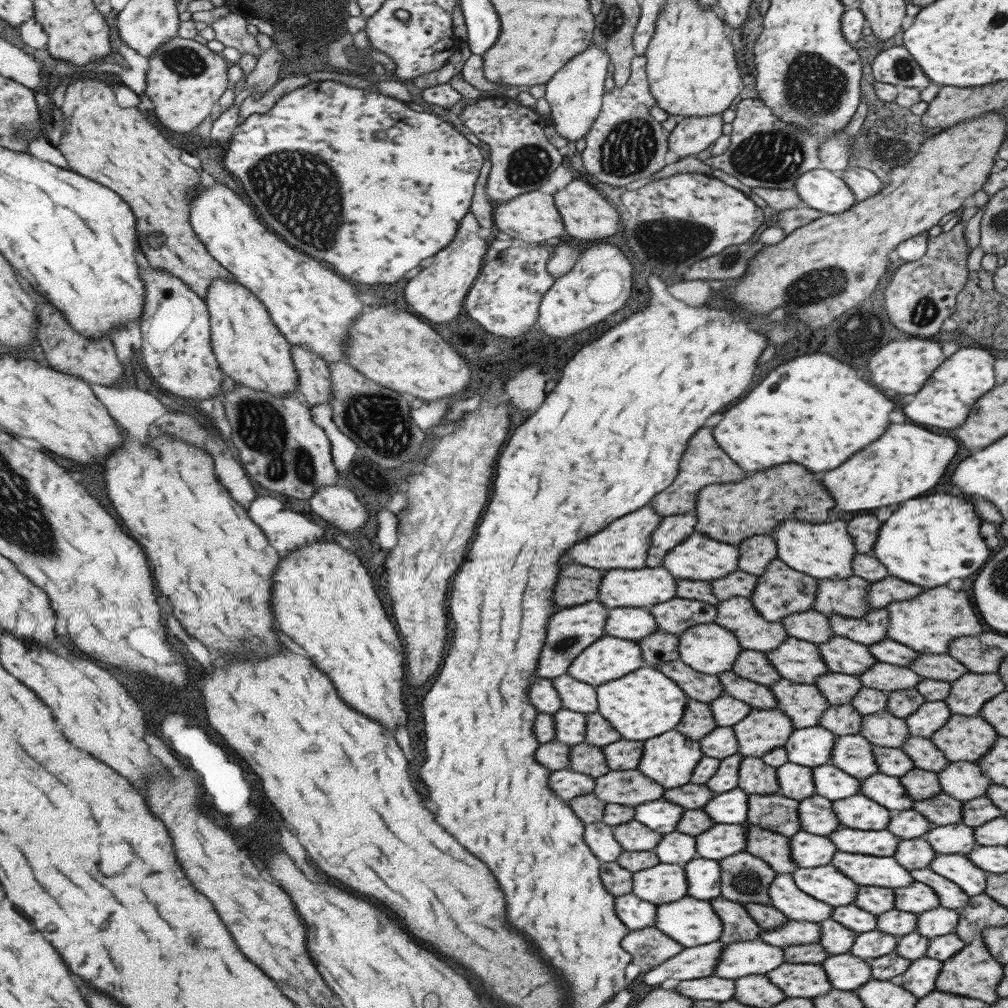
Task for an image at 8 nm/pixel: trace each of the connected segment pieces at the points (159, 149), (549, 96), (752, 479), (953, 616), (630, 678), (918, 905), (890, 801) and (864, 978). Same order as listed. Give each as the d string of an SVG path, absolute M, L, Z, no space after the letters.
M75 78L62 91L63 103L59 106L59 114L63 124L57 150L63 155L69 170L106 186L129 206L135 218L137 246L149 265L181 279L203 300L211 279L233 279L229 271L209 255L189 225L189 201L197 191L200 178L193 168L179 161L181 150L171 145L153 125L147 124L135 108L121 108L115 101L114 90L99 80Z
M591 42L581 53L573 55L545 84L543 97L549 103L554 128L567 142L575 142L589 132L589 125L601 108L603 83L609 67L609 55L603 47Z
M797 464L771 466L769 470L759 470L739 482L711 484L701 488L696 496L694 531L733 546L749 536L771 534L781 520L814 522L821 520L829 508L833 508L833 500L823 486L811 472Z
M945 586L925 590L913 598L891 601L885 605L885 609L889 612L887 638L904 644L920 654L943 654L947 650L949 638L953 640L963 634L975 636L983 632L983 626L973 614L967 596L963 596L963 592L953 592Z
M646 664L615 680L597 685L595 696L597 712L609 722L610 728L618 732L621 739L630 741L644 741L675 728L687 703L687 696L673 680Z
M915 882L905 886L893 889L895 892L893 907L894 910L900 912L909 912L912 914L920 914L925 910L932 910L938 907L938 899L935 897L935 892L921 884Z
M875 773L859 782L859 794L891 812L911 809L913 800L897 777Z
M852 954L827 955L820 963L825 970L832 989L853 991L871 979L871 968L867 961Z

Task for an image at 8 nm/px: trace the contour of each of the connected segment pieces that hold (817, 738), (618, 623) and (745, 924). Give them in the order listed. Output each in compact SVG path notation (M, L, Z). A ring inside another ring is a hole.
M819 725L797 727L791 731L783 746L787 760L809 768L828 763L835 738L832 732Z
M617 607L607 611L603 635L637 642L655 630L657 624L647 608Z
M722 897L711 898L709 906L717 918L721 920L722 933L718 938L723 943L750 941L759 939L759 929L753 918L746 914L741 904Z

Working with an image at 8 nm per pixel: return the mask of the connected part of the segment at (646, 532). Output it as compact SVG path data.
M642 506L631 514L625 514L617 520L609 522L597 534L575 542L563 556L569 562L575 562L577 565L597 569L601 572L609 569L637 570L645 568L645 557L647 557L647 547L651 541L651 531L657 528L659 521L661 521L659 514L651 510L649 506Z

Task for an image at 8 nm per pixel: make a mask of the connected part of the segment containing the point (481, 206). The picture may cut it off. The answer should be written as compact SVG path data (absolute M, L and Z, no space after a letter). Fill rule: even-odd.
M488 158L483 161L481 170L479 170L479 174L477 174L473 194L469 201L468 212L474 215L474 218L479 223L479 227L481 227L483 236L491 236L489 240L493 240L493 236L497 234L497 230L493 228L494 222L492 221L491 204L487 202L487 196L485 196L485 183L487 182L489 170L490 162Z

